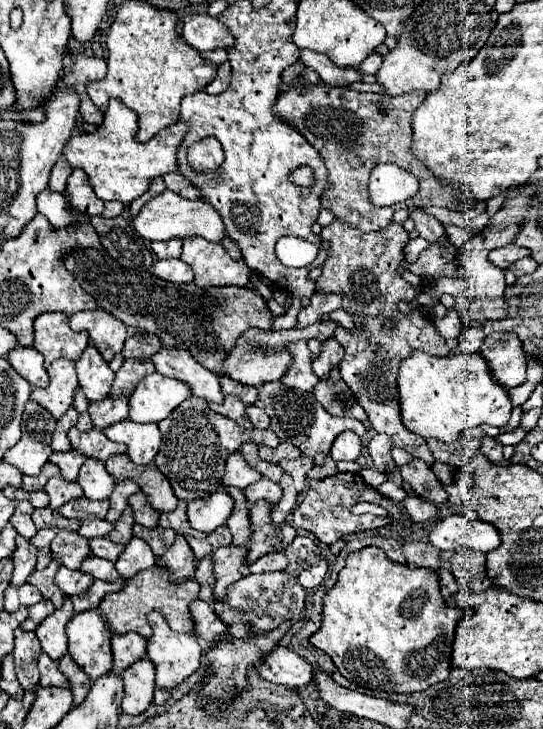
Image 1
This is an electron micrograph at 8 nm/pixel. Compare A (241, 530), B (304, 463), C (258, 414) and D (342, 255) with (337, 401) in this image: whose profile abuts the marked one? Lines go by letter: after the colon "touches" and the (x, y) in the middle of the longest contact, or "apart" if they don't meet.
A: apart
B: apart
C: apart
D: touches (352, 393)

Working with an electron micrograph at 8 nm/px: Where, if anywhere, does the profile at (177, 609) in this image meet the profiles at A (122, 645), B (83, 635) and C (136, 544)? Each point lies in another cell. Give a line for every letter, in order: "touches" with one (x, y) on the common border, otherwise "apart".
A: touches (131, 631)
B: touches (105, 620)
C: touches (141, 570)

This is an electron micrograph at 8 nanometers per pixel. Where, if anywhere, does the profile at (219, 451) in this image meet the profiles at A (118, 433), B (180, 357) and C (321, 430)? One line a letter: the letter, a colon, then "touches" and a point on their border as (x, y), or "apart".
A: touches (160, 443)
B: touches (202, 398)
C: touches (275, 433)

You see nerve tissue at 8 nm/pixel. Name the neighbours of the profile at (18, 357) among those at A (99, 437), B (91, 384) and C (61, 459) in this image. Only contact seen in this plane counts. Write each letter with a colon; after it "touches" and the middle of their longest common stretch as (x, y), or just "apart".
A: apart
B: apart
C: apart

